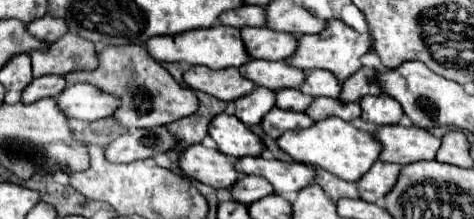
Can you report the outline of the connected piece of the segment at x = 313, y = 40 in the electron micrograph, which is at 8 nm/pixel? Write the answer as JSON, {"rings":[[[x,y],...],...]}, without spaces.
{"rings":[[[328,20],[328,28],[324,32],[314,34],[314,36],[300,36],[296,56],[288,58],[286,62],[292,66],[298,66],[300,70],[314,70],[314,68],[330,70],[332,74],[336,74],[336,78],[340,78],[344,82],[356,70],[360,70],[362,56],[370,48],[372,48],[372,36],[370,34],[360,34],[340,20]]]}

